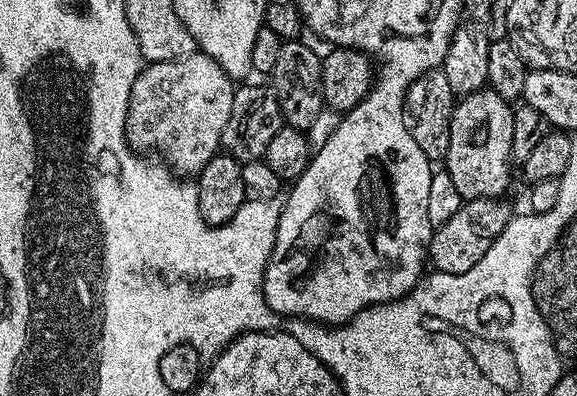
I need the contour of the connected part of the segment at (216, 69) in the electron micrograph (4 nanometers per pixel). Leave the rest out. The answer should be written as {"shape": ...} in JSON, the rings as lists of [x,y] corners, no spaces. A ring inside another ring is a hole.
{"shape":[[[200,50],[191,56],[184,56],[181,60],[150,63],[142,67],[129,94],[129,112],[125,115],[125,139],[128,140],[130,149],[138,153],[158,152],[166,160],[164,163],[178,177],[192,177],[200,172],[203,166],[207,166],[213,156],[218,155],[223,126],[227,126],[227,118],[231,118],[234,91],[233,77],[228,76],[213,59]]]}

